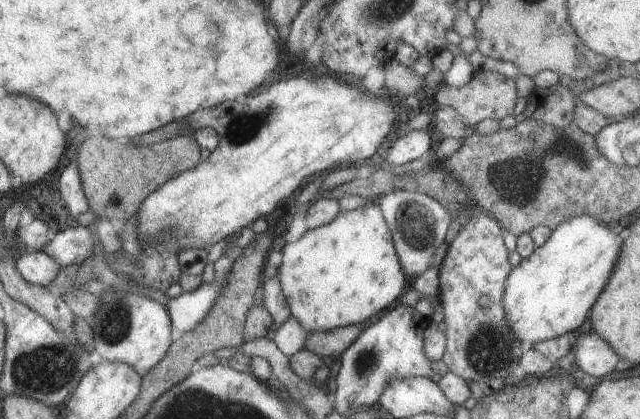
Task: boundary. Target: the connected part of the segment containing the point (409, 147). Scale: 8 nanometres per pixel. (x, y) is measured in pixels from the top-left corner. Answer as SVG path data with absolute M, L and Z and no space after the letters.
M416 129L406 133L403 137L397 137L396 141L386 147L384 166L391 168L395 165L408 163L422 153L430 151L430 137L427 129Z

